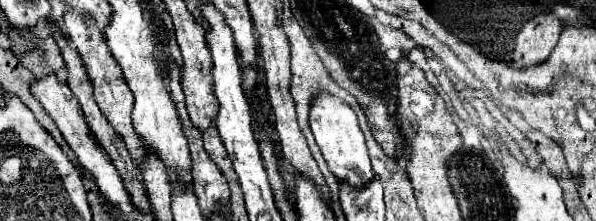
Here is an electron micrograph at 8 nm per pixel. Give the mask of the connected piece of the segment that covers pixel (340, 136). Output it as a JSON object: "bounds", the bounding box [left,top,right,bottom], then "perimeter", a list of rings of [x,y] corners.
{"bounds":[310,91,374,187],"perimeter":[[[324,91],[314,95],[314,101],[310,103],[310,129],[328,163],[328,169],[340,181],[348,181],[352,187],[362,187],[368,183],[368,179],[372,179],[374,173],[372,173],[366,143],[364,143],[364,133],[358,125],[358,117],[350,105],[346,105],[342,99],[328,95]]]}

